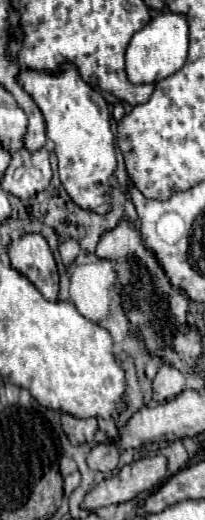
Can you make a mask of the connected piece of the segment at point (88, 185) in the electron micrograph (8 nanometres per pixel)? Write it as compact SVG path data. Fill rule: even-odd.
M64 64L58 76L24 70L18 76L18 82L44 114L46 136L56 146L54 152L58 156L60 182L68 196L84 210L106 214L112 206L110 176L116 172L116 148L106 100L78 76L72 64Z

